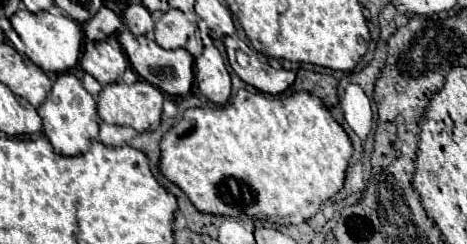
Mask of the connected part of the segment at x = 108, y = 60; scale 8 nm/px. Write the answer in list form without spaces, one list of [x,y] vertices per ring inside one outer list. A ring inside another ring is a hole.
[[[108,40],[104,42],[86,42],[84,56],[80,60],[84,72],[94,76],[102,86],[118,82],[128,68],[124,50]]]

